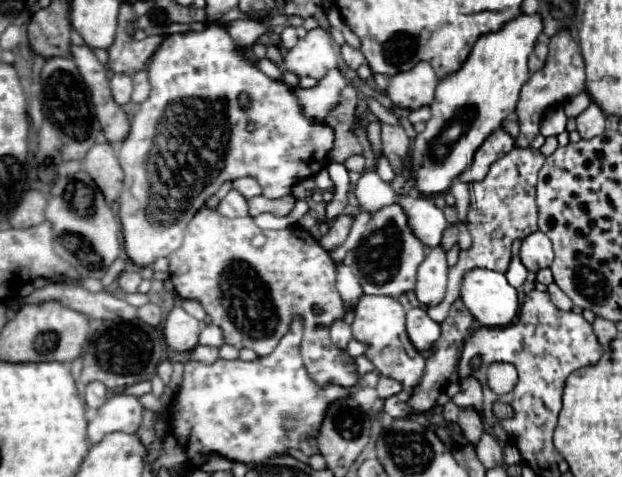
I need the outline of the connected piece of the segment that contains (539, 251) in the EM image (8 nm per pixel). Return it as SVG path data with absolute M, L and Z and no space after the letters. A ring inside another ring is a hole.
M533 232L529 234L523 244L521 244L521 262L527 266L527 270L541 270L551 266L553 262L553 248L551 248L551 240L543 234L543 232Z

